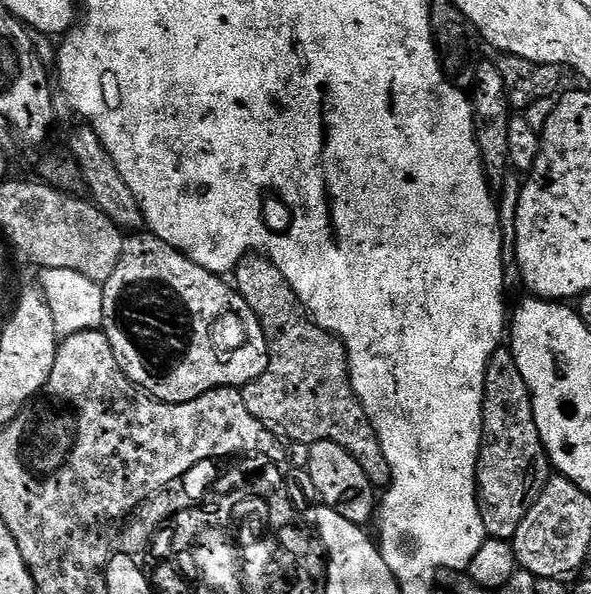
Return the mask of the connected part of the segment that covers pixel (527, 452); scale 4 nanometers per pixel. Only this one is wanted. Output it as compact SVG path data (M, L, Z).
M500 347L492 359L488 359L486 368L482 450L478 456L478 506L487 537L513 542L516 527L524 523L524 515L528 515L538 492L551 476L550 457L536 427L528 383L524 383L524 375L520 375L513 353L509 348Z

